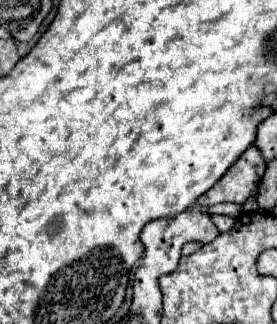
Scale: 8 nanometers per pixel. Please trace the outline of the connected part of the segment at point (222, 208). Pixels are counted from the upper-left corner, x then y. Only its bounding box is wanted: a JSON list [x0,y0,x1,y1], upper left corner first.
[209,203,242,218]

